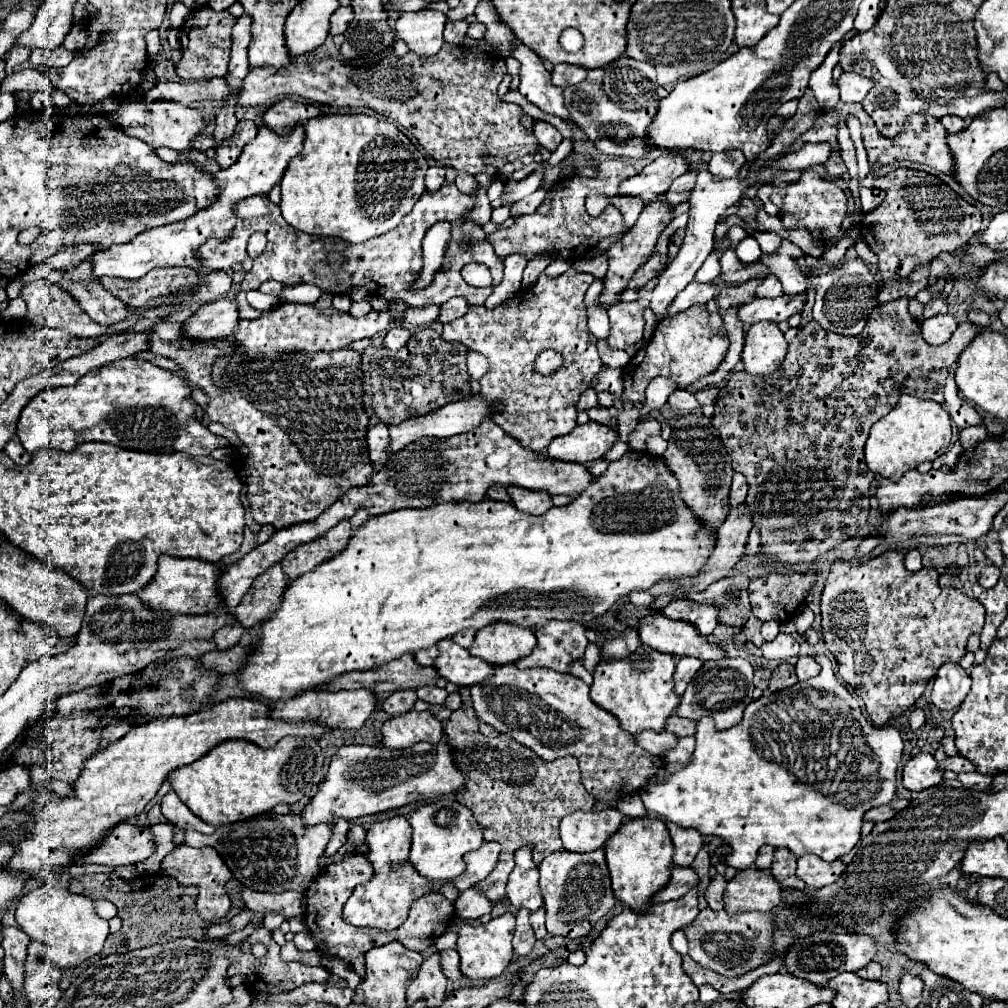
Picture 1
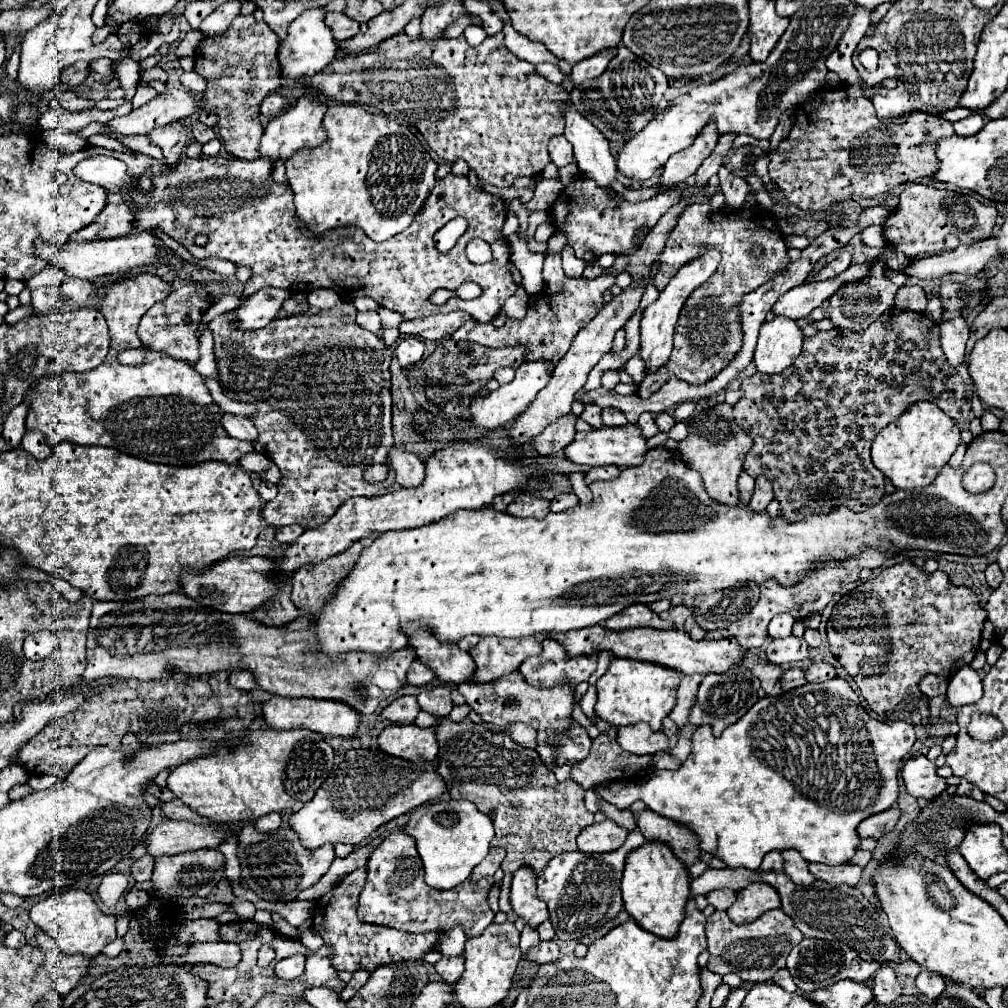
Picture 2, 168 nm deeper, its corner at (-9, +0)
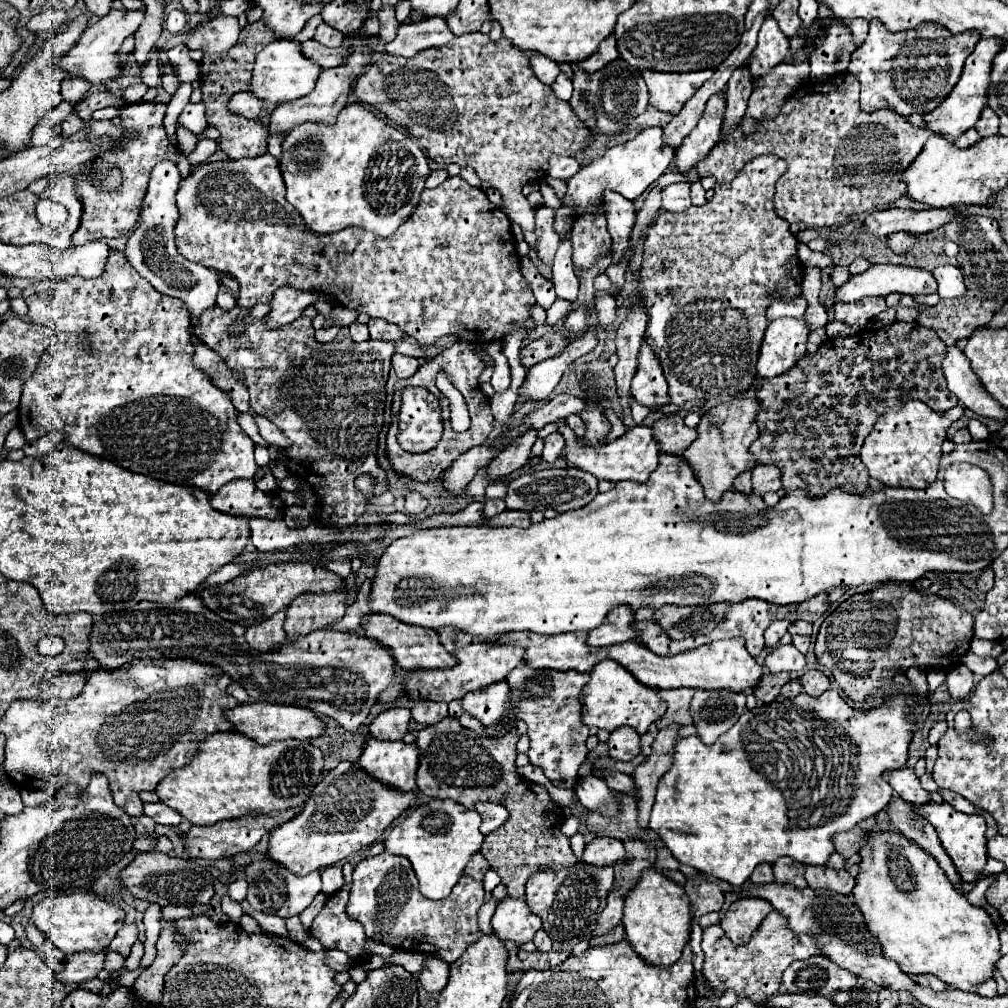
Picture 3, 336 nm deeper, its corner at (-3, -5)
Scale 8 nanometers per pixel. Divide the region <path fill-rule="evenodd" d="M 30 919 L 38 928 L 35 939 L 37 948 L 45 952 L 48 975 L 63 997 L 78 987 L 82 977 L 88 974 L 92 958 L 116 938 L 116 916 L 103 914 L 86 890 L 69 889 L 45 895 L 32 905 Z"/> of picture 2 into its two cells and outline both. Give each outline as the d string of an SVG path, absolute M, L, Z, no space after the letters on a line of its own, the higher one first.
M69 889L64 892L49 893L32 905L30 919L57 942L65 954L80 954L95 958L108 943L116 938L116 916L105 915L100 911L93 897L86 890Z
M42 929L36 931L35 939L38 943L37 948L45 952L45 967L56 991L66 997L71 990L78 987L82 977L88 974L87 969L92 963L92 958L63 953L57 942Z

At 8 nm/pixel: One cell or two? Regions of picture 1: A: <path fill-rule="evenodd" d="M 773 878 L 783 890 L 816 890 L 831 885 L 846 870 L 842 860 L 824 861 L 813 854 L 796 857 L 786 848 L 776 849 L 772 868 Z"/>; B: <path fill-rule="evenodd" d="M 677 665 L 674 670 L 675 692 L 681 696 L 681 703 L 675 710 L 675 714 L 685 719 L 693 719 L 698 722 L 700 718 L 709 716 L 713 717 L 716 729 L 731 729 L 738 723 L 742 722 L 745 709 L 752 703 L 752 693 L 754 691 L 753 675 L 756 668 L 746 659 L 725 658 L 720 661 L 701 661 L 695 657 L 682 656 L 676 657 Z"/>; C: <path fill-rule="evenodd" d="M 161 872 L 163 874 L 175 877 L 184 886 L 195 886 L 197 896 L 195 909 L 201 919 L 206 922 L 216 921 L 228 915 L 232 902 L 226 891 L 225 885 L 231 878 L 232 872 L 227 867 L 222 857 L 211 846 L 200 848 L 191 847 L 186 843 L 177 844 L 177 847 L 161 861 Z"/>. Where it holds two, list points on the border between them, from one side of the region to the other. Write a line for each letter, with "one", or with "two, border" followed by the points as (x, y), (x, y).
A: two, border (797, 857), (795, 874), (804, 883), (806, 888)
B: two, border (703, 662), (695, 672), (695, 675), (687, 683), (681, 696)
C: one

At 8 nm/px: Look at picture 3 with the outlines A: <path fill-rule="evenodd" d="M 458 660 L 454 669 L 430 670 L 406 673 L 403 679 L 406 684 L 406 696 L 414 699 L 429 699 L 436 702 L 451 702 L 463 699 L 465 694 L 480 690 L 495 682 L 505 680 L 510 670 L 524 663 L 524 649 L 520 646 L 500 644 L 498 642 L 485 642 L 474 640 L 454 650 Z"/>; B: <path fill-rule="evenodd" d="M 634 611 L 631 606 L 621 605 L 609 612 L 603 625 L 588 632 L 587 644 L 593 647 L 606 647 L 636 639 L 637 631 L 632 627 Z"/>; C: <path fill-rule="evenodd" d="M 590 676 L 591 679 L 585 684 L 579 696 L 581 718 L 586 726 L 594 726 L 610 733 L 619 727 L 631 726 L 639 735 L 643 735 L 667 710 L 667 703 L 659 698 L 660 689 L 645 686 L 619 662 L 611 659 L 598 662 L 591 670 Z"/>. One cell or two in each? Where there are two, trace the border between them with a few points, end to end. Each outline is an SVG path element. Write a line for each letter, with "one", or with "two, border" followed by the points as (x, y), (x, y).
A: one
B: one
C: one

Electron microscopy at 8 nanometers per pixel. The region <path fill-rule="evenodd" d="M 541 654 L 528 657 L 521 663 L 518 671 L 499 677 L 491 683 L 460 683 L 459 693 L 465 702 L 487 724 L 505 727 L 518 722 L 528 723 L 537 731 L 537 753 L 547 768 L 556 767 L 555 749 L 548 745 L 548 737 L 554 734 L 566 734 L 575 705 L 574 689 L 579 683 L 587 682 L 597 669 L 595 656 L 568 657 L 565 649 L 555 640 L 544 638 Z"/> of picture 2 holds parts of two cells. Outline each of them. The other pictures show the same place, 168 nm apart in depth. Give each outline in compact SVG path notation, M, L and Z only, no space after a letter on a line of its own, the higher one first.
M544 638L541 642L541 654L528 657L518 669L533 687L568 686L574 690L579 683L587 682L597 669L595 656L568 657L555 640Z
M513 671L509 675L499 677L491 683L475 683L473 681L460 683L459 693L465 702L487 724L505 727L518 722L528 723L537 731L537 753L547 768L556 767L554 761L555 749L548 745L548 737L554 734L566 734L572 718L575 705L574 690L568 686L558 688L537 688L525 681L521 672Z

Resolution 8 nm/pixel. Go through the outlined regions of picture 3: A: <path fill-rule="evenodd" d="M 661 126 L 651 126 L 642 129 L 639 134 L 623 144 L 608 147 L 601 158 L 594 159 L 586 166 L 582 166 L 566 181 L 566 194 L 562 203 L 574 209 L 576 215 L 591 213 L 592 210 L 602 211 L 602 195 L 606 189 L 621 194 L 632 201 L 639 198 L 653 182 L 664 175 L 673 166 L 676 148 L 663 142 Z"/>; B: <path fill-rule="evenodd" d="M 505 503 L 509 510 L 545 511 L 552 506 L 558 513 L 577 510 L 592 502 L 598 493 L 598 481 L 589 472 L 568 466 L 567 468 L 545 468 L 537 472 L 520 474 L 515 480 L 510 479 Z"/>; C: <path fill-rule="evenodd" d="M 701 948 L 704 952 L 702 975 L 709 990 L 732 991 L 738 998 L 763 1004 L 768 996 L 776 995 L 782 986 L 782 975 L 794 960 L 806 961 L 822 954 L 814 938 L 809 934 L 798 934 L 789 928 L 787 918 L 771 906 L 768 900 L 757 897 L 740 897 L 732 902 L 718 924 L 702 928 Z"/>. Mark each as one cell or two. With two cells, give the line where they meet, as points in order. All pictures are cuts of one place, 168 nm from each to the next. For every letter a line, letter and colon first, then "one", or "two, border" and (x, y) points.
A: one
B: one
C: two, border (774, 909), (743, 943), (734, 943), (724, 933), (720, 923)

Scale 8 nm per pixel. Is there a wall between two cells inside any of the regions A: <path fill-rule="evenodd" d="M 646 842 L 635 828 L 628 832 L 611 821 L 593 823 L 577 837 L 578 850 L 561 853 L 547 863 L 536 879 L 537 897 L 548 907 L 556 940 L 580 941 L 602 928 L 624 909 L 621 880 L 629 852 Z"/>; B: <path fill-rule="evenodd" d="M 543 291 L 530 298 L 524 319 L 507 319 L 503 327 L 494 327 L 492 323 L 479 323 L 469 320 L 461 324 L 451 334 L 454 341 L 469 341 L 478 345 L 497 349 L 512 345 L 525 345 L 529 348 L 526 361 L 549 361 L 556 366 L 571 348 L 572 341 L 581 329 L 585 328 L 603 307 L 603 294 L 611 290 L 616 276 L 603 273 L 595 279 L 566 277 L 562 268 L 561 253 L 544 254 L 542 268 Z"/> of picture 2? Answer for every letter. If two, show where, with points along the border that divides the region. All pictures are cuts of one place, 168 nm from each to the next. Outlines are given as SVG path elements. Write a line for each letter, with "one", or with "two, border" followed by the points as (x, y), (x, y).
A: two, border (628, 832), (624, 842), (615, 850), (608, 852), (585, 852), (578, 850)
B: one

